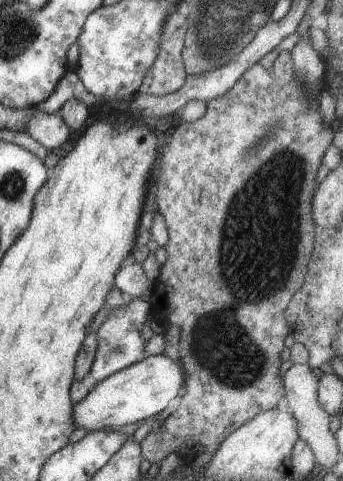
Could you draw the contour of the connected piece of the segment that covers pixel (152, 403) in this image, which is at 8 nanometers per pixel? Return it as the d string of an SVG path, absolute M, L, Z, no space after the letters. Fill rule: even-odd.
M146 356L106 379L98 382L87 393L82 402L73 403L71 416L77 428L82 427L88 432L104 430L106 427L122 427L136 421L142 421L160 413L172 399L181 395L184 374L179 361L168 356Z

